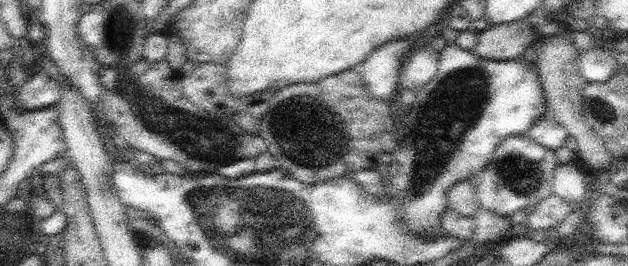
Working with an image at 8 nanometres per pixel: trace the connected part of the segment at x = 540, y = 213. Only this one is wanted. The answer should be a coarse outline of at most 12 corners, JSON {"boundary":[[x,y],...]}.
{"boundary":[[551,194],[522,223],[555,229],[578,209]]}

